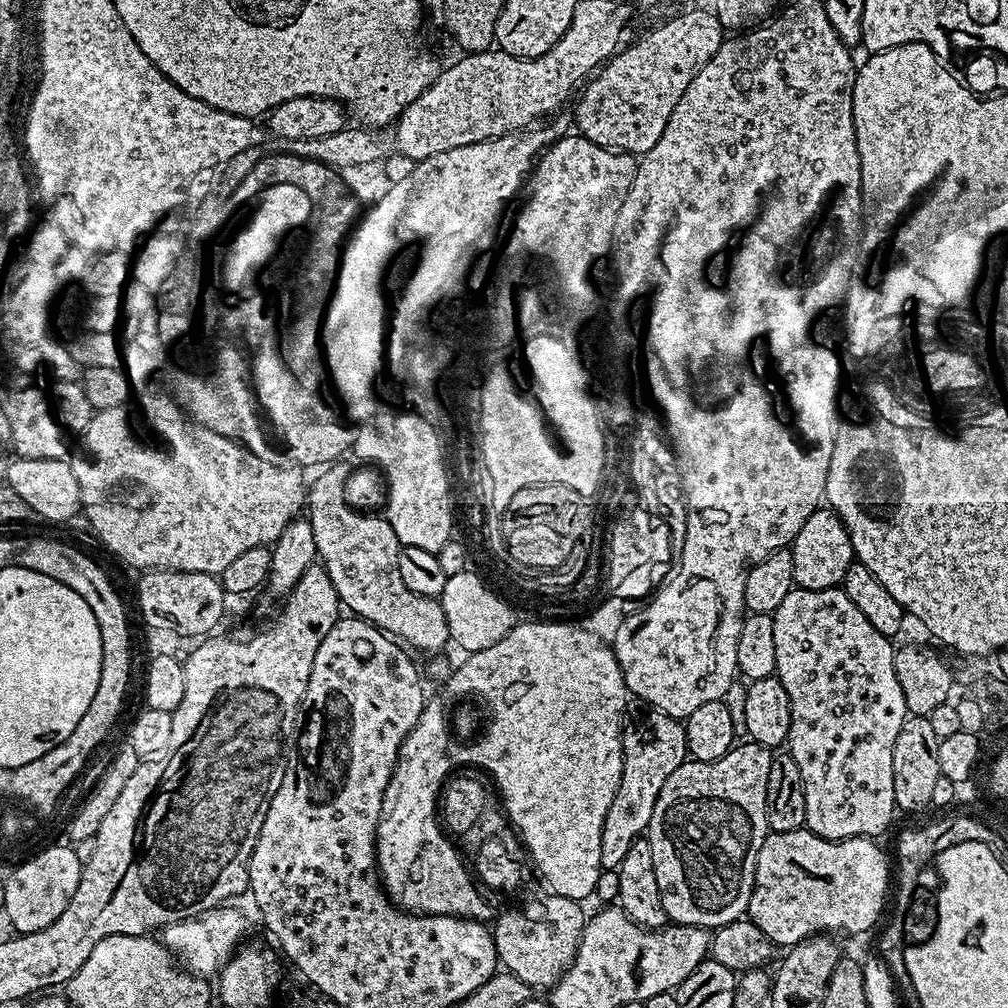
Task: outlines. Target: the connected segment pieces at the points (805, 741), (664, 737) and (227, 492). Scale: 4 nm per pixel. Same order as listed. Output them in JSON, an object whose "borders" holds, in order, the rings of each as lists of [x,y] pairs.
{"borders":[[[[840,586],[827,588],[826,590],[806,590],[805,588],[793,587],[792,592],[786,594],[786,598],[782,598],[782,606],[778,606],[778,610],[771,613],[771,618],[774,622],[774,654],[776,655],[776,671],[774,674],[782,682],[782,686],[786,686],[786,698],[790,698],[790,730],[788,731],[786,741],[786,751],[792,755],[794,762],[798,762],[798,770],[802,770],[802,782],[804,783],[804,793],[806,794],[805,825],[809,832],[813,832],[815,836],[821,836],[827,840],[849,840],[859,836],[880,838],[880,835],[891,826],[892,815],[897,815],[898,812],[896,799],[894,798],[894,742],[898,738],[898,730],[902,730],[902,722],[908,719],[910,715],[906,706],[906,698],[902,698],[902,686],[898,686],[898,674],[894,674],[893,641],[887,636],[878,634],[878,630],[874,630],[874,626],[870,626],[870,622],[866,622],[866,614],[862,614],[862,610],[858,610],[858,606],[854,602],[850,602],[850,598],[844,592],[843,587]]],[[[652,710],[647,714],[649,716],[641,724],[634,725],[629,732],[627,729],[622,736],[622,778],[614,794],[614,802],[610,802],[610,810],[606,810],[606,822],[602,826],[600,867],[604,870],[619,868],[622,858],[626,858],[626,850],[630,850],[632,843],[647,833],[650,814],[654,814],[654,802],[658,802],[658,794],[662,794],[666,778],[670,778],[670,774],[674,774],[674,770],[689,759],[683,723],[665,712]]],[[[144,392],[138,396],[129,399],[128,403],[122,406],[96,412],[92,421],[88,423],[87,430],[79,437],[80,449],[76,453],[73,451],[70,456],[74,478],[78,478],[82,516],[88,519],[88,524],[96,531],[97,538],[118,559],[125,560],[130,567],[140,568],[139,570],[219,574],[222,570],[226,570],[226,566],[230,566],[230,562],[234,562],[234,558],[238,558],[238,554],[246,554],[246,550],[251,548],[275,544],[278,534],[282,534],[288,523],[301,515],[305,507],[306,480],[300,477],[302,472],[299,467],[280,467],[258,458],[258,454],[251,452],[237,440],[226,438],[210,430],[205,424],[193,420],[169,393],[169,397],[164,392]]]]}

